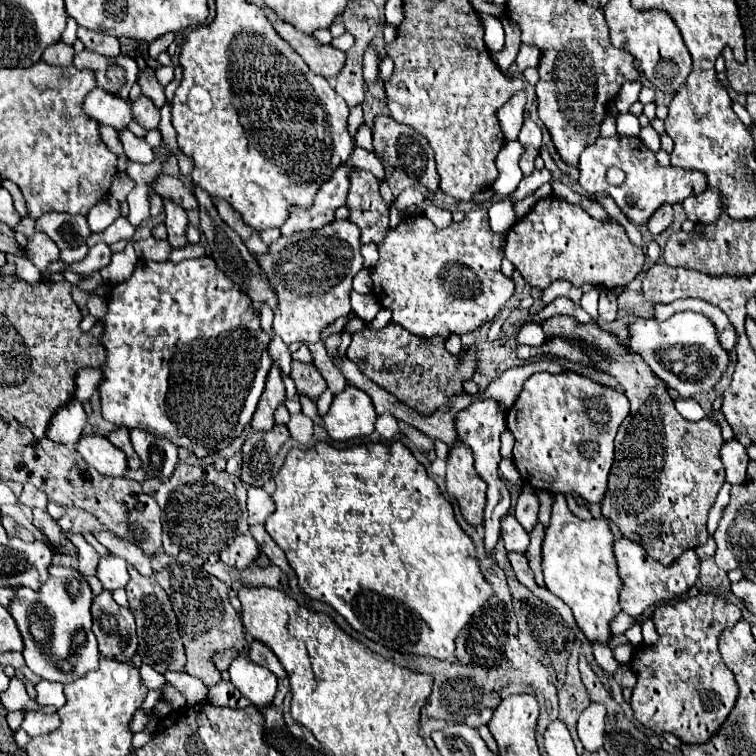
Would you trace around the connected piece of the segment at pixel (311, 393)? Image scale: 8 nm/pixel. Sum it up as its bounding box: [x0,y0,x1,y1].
[290,362,326,400]

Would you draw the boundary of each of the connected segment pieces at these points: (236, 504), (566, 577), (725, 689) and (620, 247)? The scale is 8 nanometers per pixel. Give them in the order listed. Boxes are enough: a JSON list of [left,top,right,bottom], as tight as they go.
[[142,464,260,568],[542,494,624,646],[630,594,742,744],[506,196,644,290]]

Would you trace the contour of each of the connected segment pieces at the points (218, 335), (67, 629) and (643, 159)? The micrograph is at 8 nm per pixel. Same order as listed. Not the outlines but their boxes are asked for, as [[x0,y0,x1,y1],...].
[[98,256,272,458],[10,566,100,684],[580,136,706,224]]

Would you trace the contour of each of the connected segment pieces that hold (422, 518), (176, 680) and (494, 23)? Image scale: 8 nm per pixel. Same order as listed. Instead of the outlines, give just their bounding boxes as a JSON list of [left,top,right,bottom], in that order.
[[264,442,492,660],[164,672,208,707],[478,14,506,54]]

